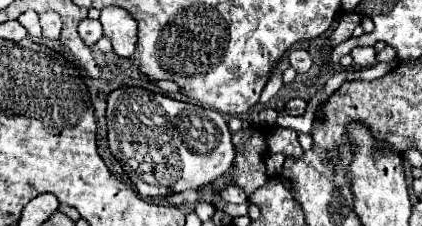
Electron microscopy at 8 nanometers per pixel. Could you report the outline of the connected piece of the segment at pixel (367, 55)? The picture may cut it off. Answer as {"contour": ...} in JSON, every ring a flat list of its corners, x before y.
{"contour":[[356,47,350,55,354,57,354,63,360,67,376,65,376,49,374,47]]}

